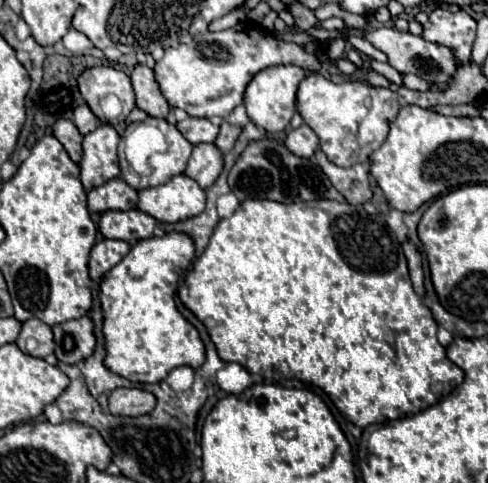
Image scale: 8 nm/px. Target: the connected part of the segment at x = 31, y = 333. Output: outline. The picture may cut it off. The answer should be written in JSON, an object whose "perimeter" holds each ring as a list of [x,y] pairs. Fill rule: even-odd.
{"perimeter":[[[33,317],[33,319],[29,319],[29,321],[25,321],[25,323],[23,323],[23,327],[21,327],[21,333],[19,333],[19,337],[17,337],[17,345],[19,345],[19,349],[21,349],[21,351],[25,351],[25,353],[29,353],[29,355],[33,355],[33,357],[41,357],[41,359],[43,359],[43,357],[47,357],[47,355],[49,355],[49,353],[53,353],[53,347],[55,347],[55,343],[53,343],[53,333],[51,333],[51,327],[49,327],[49,325],[45,325],[45,323],[43,323],[43,321],[39,321],[39,319],[35,319],[35,317]],[[27,339],[35,339],[35,341],[37,341],[37,349],[33,349],[33,351],[31,351],[31,353],[29,353],[29,351],[27,351]]]}

